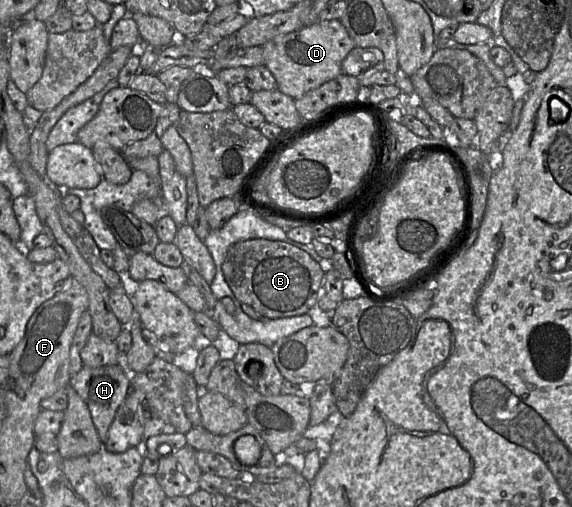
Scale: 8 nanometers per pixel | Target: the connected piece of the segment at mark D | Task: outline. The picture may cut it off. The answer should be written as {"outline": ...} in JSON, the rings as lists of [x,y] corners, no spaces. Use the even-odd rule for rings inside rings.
{"outline":[[[338,19],[317,21],[297,31],[277,35],[262,45],[264,66],[274,76],[277,89],[294,100],[339,76],[343,60],[354,47]]]}

